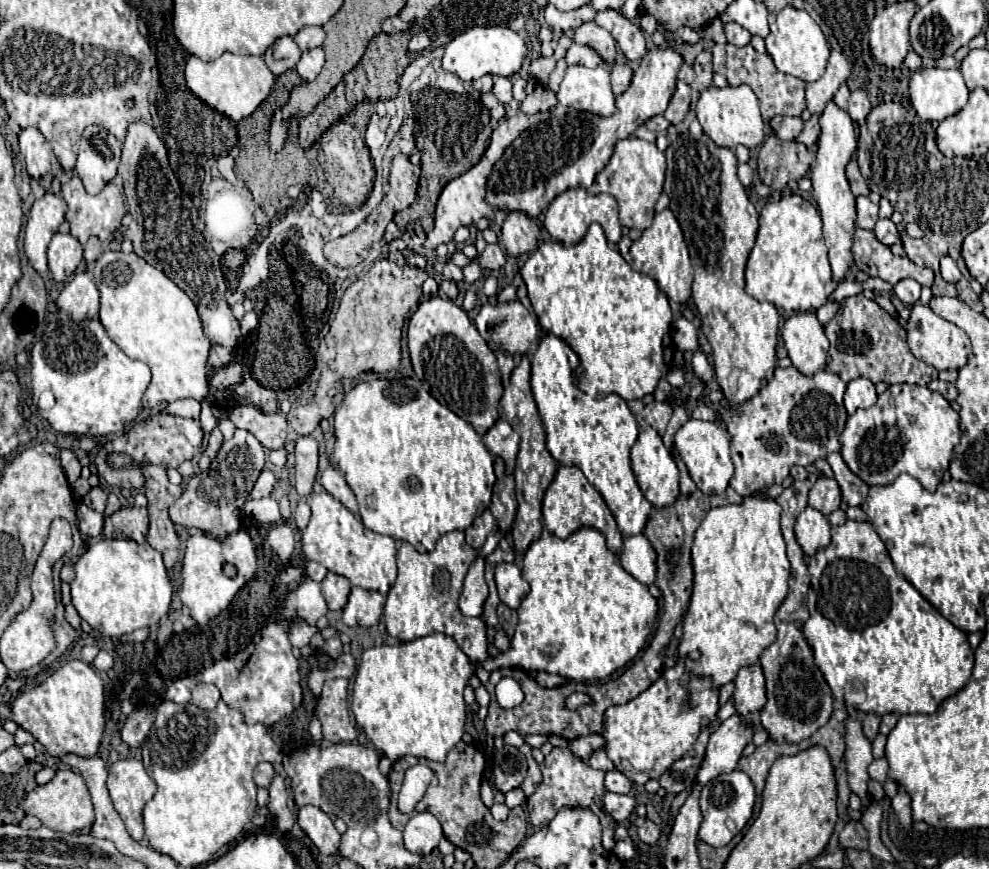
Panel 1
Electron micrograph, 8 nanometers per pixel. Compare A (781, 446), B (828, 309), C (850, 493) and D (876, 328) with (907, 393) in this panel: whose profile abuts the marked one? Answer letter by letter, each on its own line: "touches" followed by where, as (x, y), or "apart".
A: touches (840, 434)
B: apart
C: touches (852, 471)
D: touches (908, 383)

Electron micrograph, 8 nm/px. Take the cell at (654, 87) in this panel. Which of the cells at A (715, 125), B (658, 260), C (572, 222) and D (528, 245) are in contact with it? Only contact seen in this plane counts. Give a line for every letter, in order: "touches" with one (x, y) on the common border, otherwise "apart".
A: apart
B: apart
C: touches (560, 194)
D: touches (524, 214)

